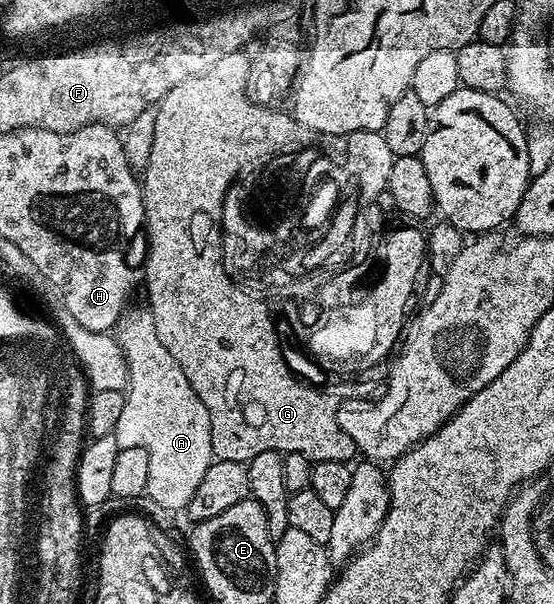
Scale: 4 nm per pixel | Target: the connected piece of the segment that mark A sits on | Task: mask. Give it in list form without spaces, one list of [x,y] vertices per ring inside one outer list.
[[[149,309],[133,310],[123,317],[116,330],[116,339],[126,358],[129,382],[124,391],[124,412],[120,412],[120,424],[116,424],[113,435],[121,448],[139,446],[148,452],[148,498],[162,510],[182,512],[188,500],[192,500],[204,472],[215,461],[208,408],[192,392],[188,376],[172,360],[172,352],[160,344]]]

